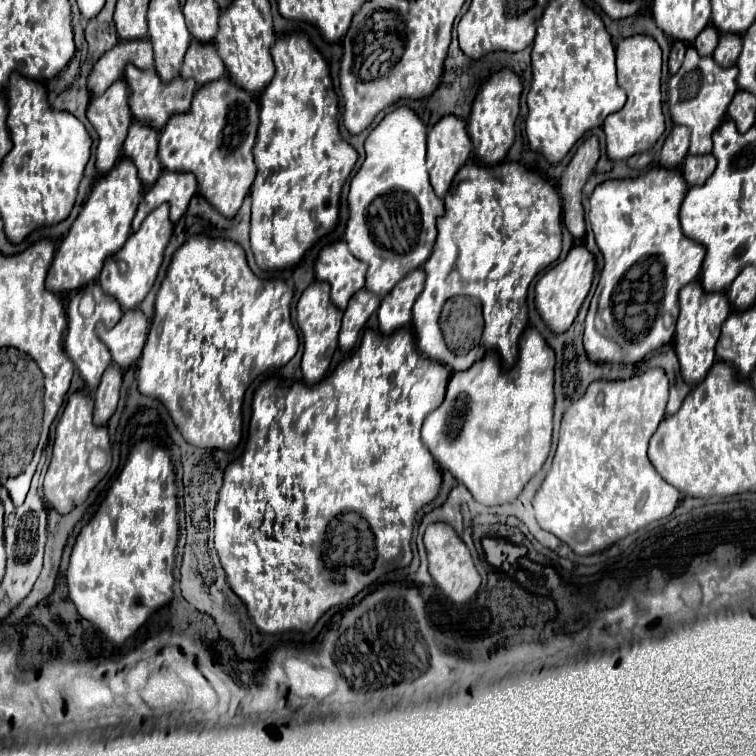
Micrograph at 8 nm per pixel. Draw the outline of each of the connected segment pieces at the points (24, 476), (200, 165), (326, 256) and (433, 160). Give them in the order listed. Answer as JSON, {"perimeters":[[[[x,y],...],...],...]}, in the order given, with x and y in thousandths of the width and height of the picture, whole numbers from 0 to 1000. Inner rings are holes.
{"perimeters":[[[[42,611],[26,630],[3,635],[3,643],[11,648],[19,669],[24,669],[24,667],[32,664],[32,659],[34,659],[34,653],[37,653],[37,648],[40,648],[40,635],[42,635],[42,630],[45,630],[45,622],[48,622],[48,614]]],[[[302,101],[267,114],[254,132],[249,151],[233,151],[222,159],[209,185],[209,212],[225,228],[251,228],[262,241],[262,254],[299,288],[310,288],[331,254],[339,233],[333,196],[341,169],[341,135],[333,124],[315,116]]],[[[450,317],[426,328],[415,357],[421,370],[431,370],[437,376],[439,399],[450,410],[455,410],[463,394],[476,381],[481,381],[487,354],[479,344],[468,341],[466,333],[458,328],[458,320]]],[[[587,153],[566,175],[566,230],[577,259],[587,262],[603,228],[622,214],[624,190],[616,164],[606,153]]]]}

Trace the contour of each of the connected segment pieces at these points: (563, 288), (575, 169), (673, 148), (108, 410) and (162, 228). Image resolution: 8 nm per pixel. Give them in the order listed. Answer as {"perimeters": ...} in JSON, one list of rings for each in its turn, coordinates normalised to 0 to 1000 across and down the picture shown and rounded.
{"perimeters":[[[[765,323],[751,333],[751,339],[743,347],[738,347],[733,354],[728,354],[712,370],[712,376],[709,376],[709,407],[730,439],[749,439],[749,434],[754,434],[754,429],[765,418],[765,410],[767,410],[775,389],[780,386],[786,354],[788,354],[786,339],[778,333],[778,328],[772,323]]],[[[780,180],[775,183],[759,209],[754,212],[754,217],[749,220],[743,235],[741,235],[741,262],[743,262],[743,275],[746,275],[746,283],[743,283],[743,291],[746,291],[746,299],[751,302],[751,307],[759,312],[759,315],[770,315],[772,312],[772,278],[770,278],[770,246],[775,243],[778,233],[786,228],[786,220],[794,209],[794,193],[791,193],[791,183],[788,180]]],[[[892,167],[892,172],[886,175],[886,180],[881,183],[876,201],[873,201],[873,220],[894,225],[899,222],[902,212],[910,204],[910,193],[913,193],[913,177],[907,167]]],[[[151,481],[143,484],[132,511],[124,519],[124,556],[130,556],[132,563],[140,563],[146,550],[156,540],[159,508],[161,508],[161,489]]],[[[214,270],[209,272],[204,280],[196,283],[196,288],[190,291],[188,302],[175,310],[164,328],[156,333],[156,341],[153,344],[143,344],[135,362],[130,365],[130,376],[132,381],[143,389],[143,392],[151,392],[164,410],[177,410],[185,405],[185,399],[193,394],[193,389],[198,386],[198,381],[204,378],[206,373],[206,365],[209,365],[209,357],[214,352],[214,344],[217,344],[217,331],[222,325],[222,317],[228,312],[228,294],[222,288],[222,272]]]]}

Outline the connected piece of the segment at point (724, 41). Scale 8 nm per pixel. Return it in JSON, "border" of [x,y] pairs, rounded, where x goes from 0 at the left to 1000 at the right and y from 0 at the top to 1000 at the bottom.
{"border":[[[955,45],[952,56],[944,66],[944,79],[955,90],[966,90],[976,79],[976,69],[981,69],[981,50],[971,45]]]}

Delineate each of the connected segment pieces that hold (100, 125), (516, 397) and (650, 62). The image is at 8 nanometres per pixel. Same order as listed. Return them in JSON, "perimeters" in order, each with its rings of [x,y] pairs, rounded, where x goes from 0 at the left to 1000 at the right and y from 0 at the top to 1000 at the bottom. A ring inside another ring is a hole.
{"perimeters":[[[[156,106],[135,127],[122,130],[114,151],[132,180],[127,198],[127,222],[140,230],[159,212],[167,175],[177,159],[169,138],[167,108]]],[[[698,431],[688,444],[685,479],[680,487],[667,489],[657,468],[642,468],[622,489],[603,492],[598,497],[587,532],[561,556],[558,582],[569,593],[579,616],[611,638],[632,664],[659,669],[683,661],[696,638],[720,616],[730,587],[730,540],[733,466],[709,439],[709,434]]],[[[833,48],[815,61],[817,85],[817,111],[828,119],[828,138],[820,148],[812,148],[799,161],[802,201],[810,214],[828,214],[844,201],[860,198],[878,175],[876,151],[876,122],[873,122],[873,95],[876,95],[876,66],[860,48]]]]}

